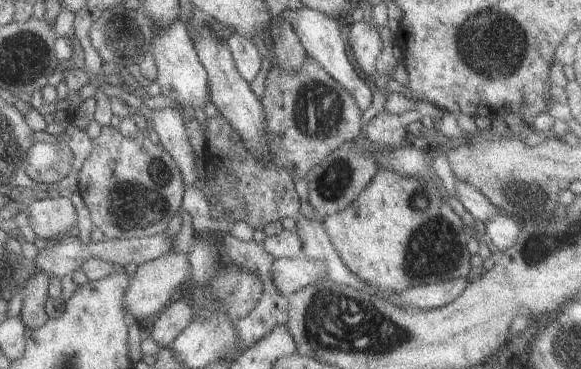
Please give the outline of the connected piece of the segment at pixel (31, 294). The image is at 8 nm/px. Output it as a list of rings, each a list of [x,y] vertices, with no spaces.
[[[39,271],[25,282],[20,292],[23,305],[19,317],[26,328],[39,328],[49,319],[46,313],[49,281],[50,276]]]

